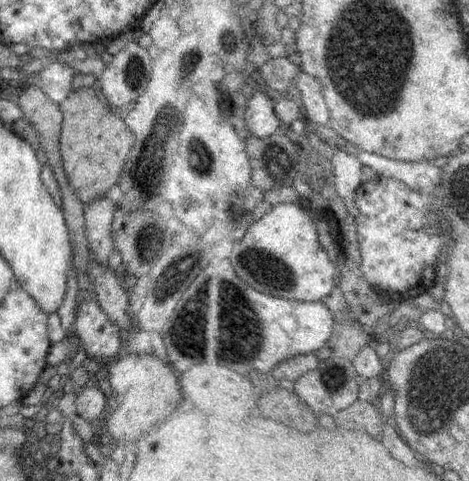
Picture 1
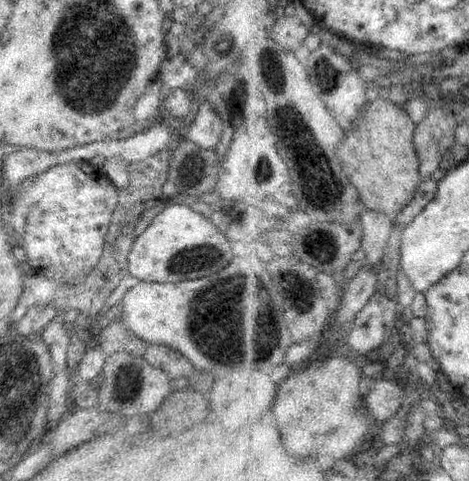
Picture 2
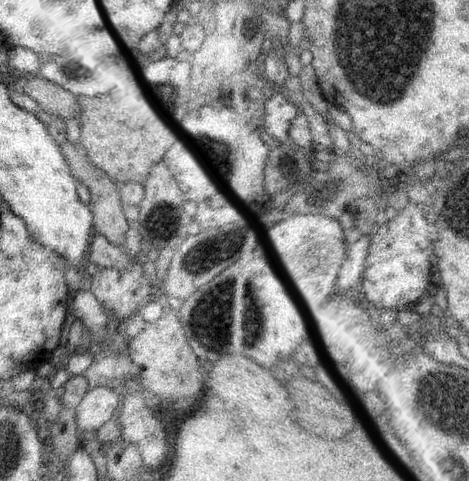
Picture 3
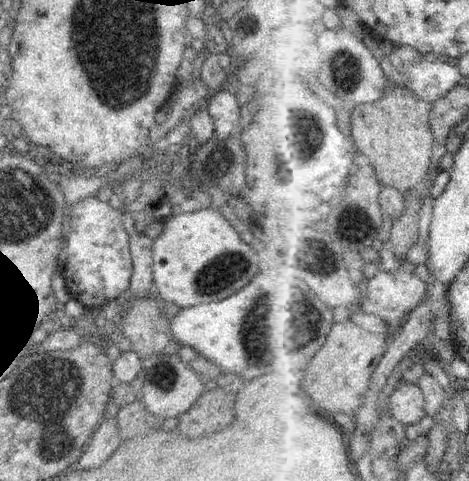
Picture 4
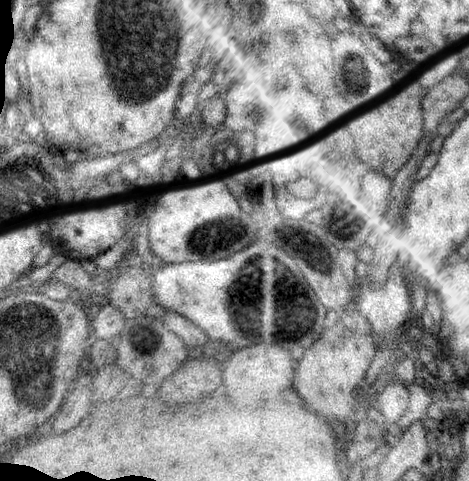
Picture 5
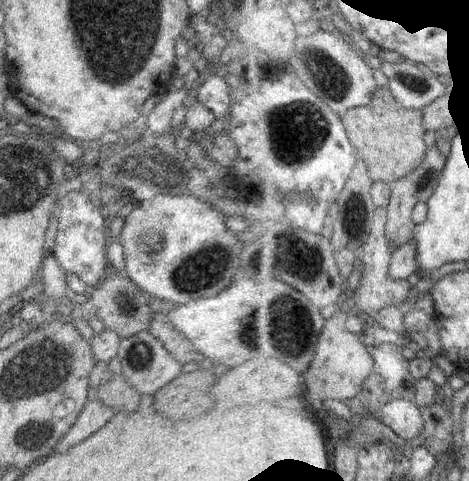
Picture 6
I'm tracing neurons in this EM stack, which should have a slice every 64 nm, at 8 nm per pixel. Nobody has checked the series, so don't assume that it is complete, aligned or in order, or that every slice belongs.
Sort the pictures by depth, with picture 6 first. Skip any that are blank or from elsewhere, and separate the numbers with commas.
6, 3, 4, 5, 1, 2

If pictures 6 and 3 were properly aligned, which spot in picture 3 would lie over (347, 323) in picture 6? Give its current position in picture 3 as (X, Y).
(155, 313)

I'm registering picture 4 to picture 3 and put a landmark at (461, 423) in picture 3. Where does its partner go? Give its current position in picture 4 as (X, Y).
(46, 403)

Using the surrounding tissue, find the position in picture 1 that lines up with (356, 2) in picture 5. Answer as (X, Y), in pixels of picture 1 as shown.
(133, 6)

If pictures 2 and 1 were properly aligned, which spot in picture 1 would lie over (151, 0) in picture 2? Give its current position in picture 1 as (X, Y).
(314, 7)

